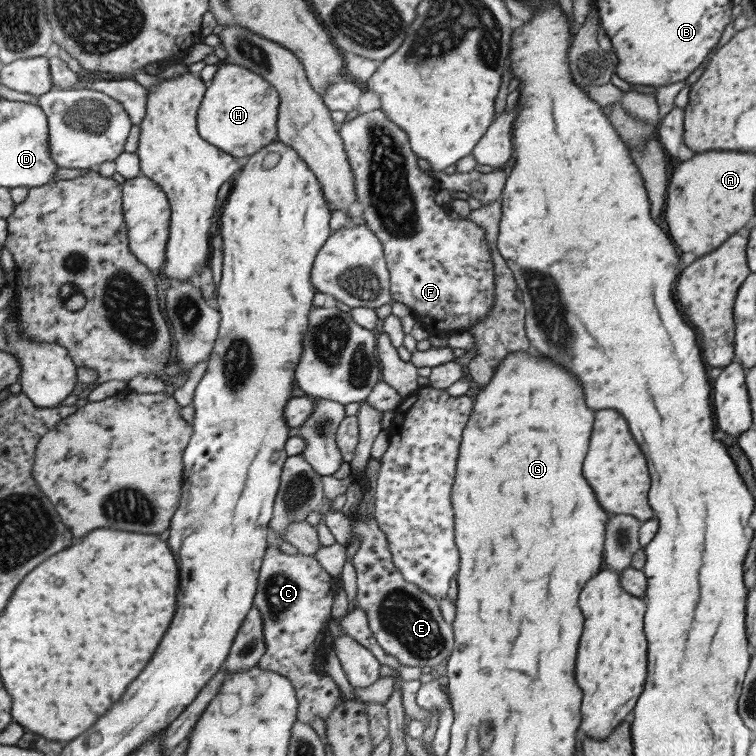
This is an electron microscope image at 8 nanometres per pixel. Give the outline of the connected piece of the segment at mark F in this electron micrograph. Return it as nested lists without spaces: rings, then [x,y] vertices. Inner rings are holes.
[[[381,109],[358,114],[351,120],[343,121],[337,129],[353,174],[354,191],[357,202],[362,206],[364,225],[382,246],[391,300],[411,309],[429,333],[467,331],[475,322],[487,316],[493,304],[495,277],[484,230],[463,218],[449,218],[444,206],[433,201],[439,190],[437,180],[418,167],[417,155],[410,149],[405,131],[393,126]]]

